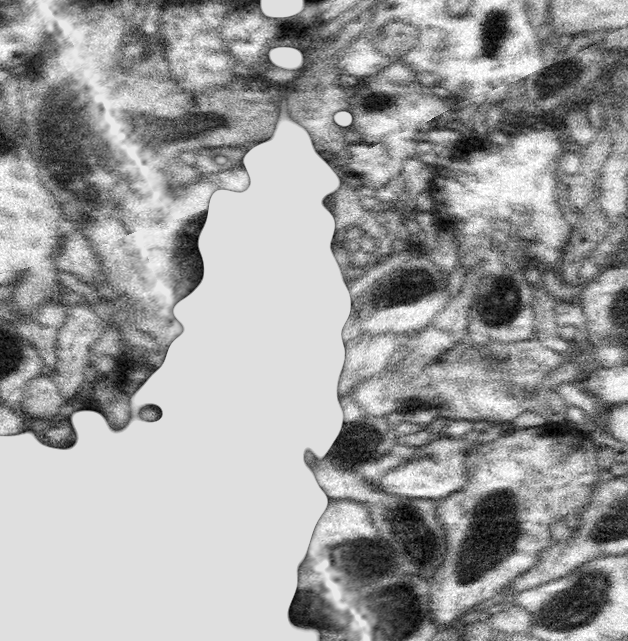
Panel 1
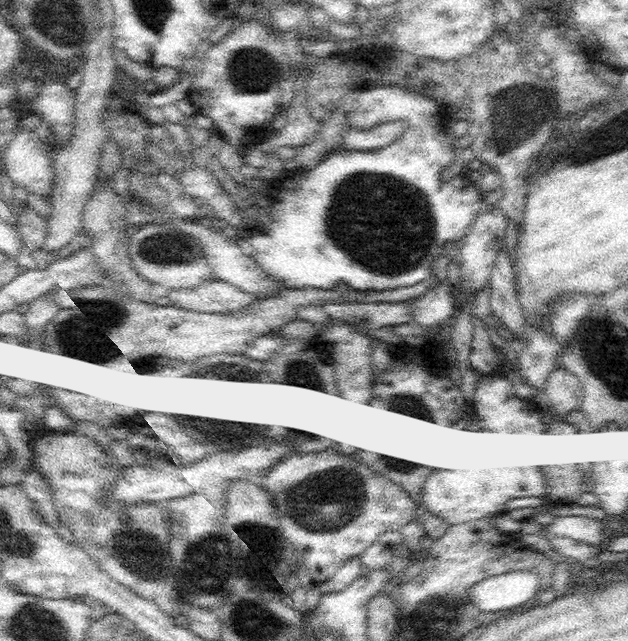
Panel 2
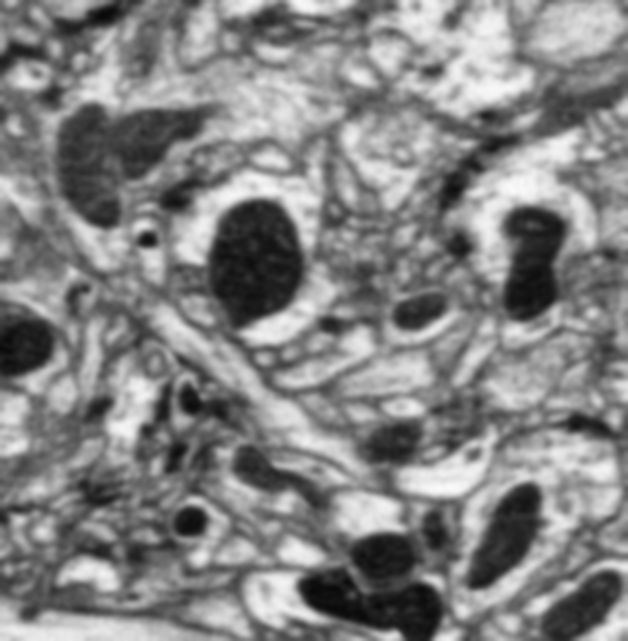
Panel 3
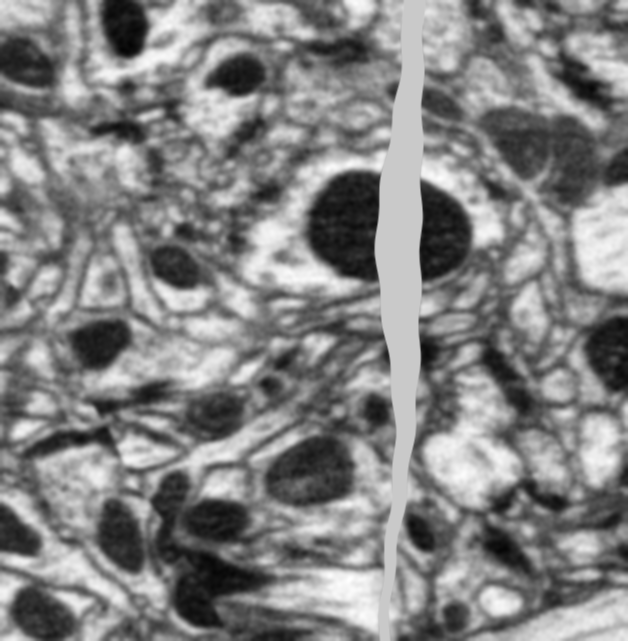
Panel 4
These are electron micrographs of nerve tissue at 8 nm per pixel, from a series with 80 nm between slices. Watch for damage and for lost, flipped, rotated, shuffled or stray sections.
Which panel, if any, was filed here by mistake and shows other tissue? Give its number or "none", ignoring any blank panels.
none

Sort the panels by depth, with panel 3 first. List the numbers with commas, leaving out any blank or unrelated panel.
3, 1, 4, 2

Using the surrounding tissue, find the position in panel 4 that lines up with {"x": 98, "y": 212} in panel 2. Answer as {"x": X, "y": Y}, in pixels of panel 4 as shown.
{"x": 112, "y": 219}

